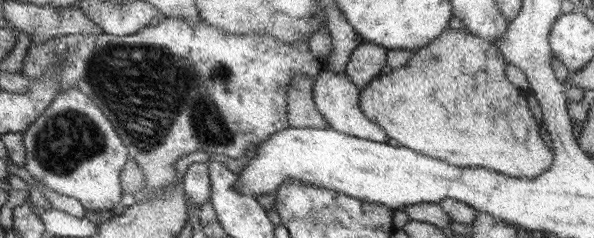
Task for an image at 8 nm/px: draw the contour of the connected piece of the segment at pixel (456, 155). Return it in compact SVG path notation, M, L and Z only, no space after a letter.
M448 27L428 46L419 48L410 63L389 74L379 74L361 89L359 107L388 137L419 154L453 166L483 167L513 178L535 178L551 166L554 151L539 135L539 123L529 108L525 90L507 79L507 65L494 43Z

